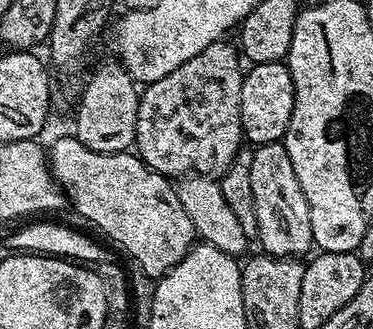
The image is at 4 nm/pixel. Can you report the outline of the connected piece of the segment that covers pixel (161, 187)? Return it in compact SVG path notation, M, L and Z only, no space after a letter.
M67 134L49 148L49 163L56 182L63 189L69 204L72 204L89 223L100 228L115 244L120 244L135 259L135 264L147 276L158 278L166 276L168 270L177 266L181 258L196 243L197 237L189 214L181 206L172 181L155 172L134 151L101 154L94 152L76 140L74 135Z

